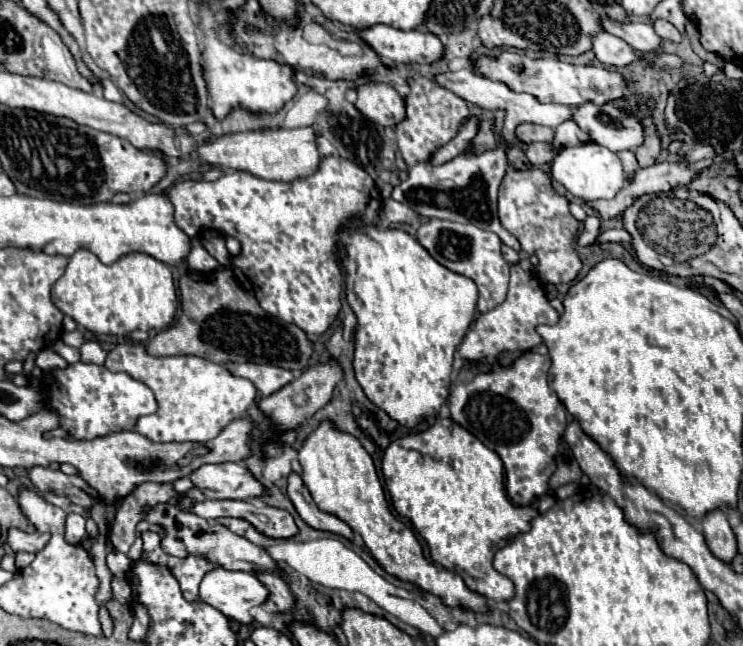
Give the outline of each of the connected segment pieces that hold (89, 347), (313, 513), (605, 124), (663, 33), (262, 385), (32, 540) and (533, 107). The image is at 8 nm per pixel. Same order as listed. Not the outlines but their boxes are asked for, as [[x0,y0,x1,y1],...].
[[81,341,107,365],[287,473,355,541],[573,103,643,153],[653,19,683,43],[227,363,293,395],[7,529,49,553],[435,69,571,147]]

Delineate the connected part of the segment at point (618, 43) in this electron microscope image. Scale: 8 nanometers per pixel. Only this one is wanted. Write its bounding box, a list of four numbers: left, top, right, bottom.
[593,31,639,67]

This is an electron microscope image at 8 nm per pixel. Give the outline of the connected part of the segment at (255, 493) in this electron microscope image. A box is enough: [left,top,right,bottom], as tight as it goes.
[191,463,267,501]

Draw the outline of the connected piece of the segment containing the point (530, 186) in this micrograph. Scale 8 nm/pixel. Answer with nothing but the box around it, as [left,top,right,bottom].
[499,169,581,283]

